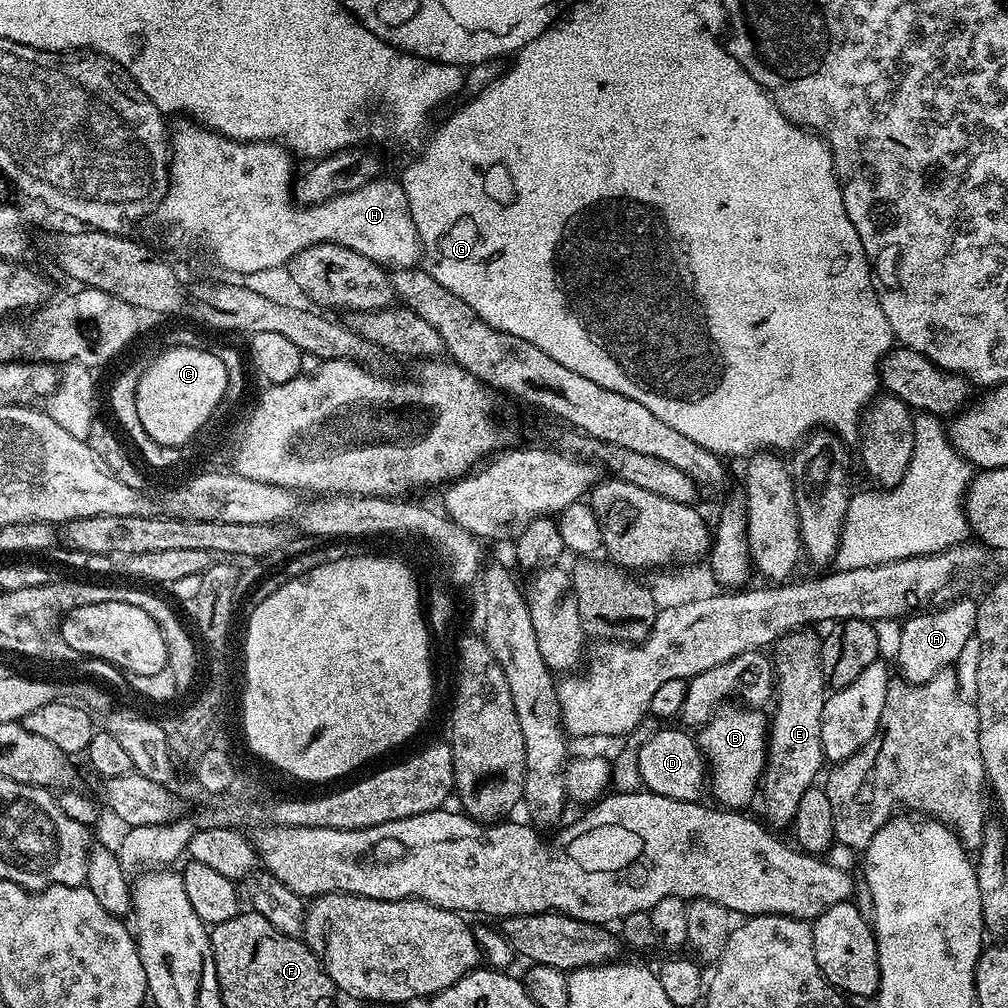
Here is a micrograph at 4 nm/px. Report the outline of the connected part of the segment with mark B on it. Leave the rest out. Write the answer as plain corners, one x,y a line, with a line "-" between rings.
725,706
708,719
707,724
698,732
698,743
701,754
707,763
707,779
710,781
710,796
717,805
728,810
744,810
752,799
757,799
758,785
764,775
768,738
770,735
770,720
760,710
749,710
744,706

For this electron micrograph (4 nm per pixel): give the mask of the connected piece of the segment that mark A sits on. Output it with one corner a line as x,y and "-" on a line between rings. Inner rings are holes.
960,600
932,614
915,613
901,623
898,640
898,668
907,683
924,684
930,678
955,665
968,640
975,637
977,601

